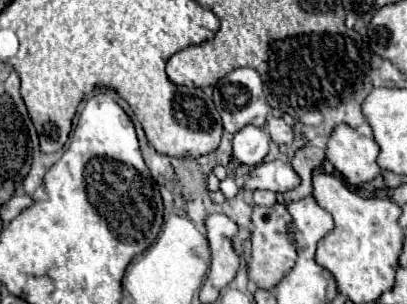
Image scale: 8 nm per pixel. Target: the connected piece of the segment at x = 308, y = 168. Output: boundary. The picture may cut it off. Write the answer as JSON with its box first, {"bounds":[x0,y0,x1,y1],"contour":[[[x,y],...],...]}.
{"bounds":[292,147,324,197],"contour":[[[302,147],[292,159],[294,171],[302,177],[302,197],[312,195],[312,173],[324,163],[324,151],[318,147]]]}

